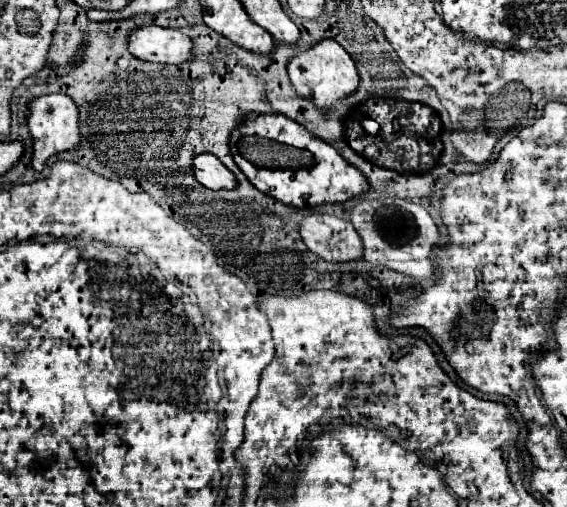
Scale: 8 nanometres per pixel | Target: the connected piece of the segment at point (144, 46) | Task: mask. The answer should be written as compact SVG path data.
M155 23L141 25L129 33L127 49L133 57L155 63L185 63L191 59L191 39L177 29Z

